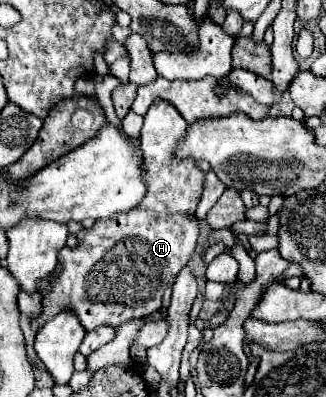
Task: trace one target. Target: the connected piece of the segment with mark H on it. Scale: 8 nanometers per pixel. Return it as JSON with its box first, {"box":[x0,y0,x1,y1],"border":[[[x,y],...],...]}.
{"box":[31,101,203,331],"border":[[[155,101],[141,129],[141,169],[147,187],[143,201],[139,207],[113,219],[95,221],[91,229],[81,229],[77,247],[61,249],[59,263],[63,263],[63,271],[53,287],[45,279],[41,287],[45,295],[43,313],[31,321],[33,329],[39,329],[65,307],[77,313],[85,331],[95,331],[101,325],[119,325],[161,309],[165,287],[175,283],[179,271],[195,253],[199,237],[195,209],[203,193],[203,171],[195,167],[193,159],[173,159],[173,145],[185,135],[185,129],[187,123],[173,105]]]}

